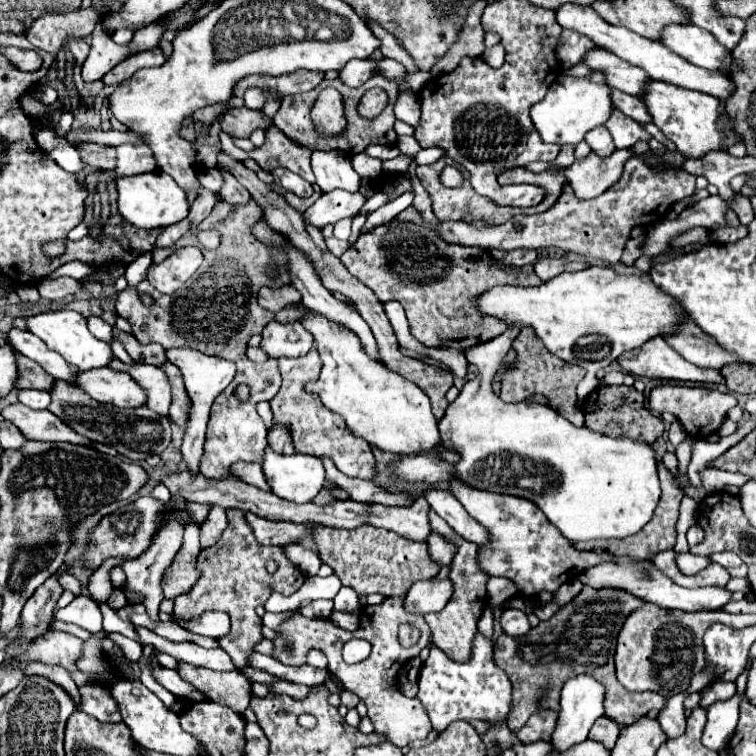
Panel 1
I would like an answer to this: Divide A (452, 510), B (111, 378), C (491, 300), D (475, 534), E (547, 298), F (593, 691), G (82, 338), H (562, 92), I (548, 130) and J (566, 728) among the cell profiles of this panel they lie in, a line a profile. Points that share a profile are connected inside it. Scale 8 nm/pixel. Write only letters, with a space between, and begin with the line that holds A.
A D
B
C E
F J
G
H I

